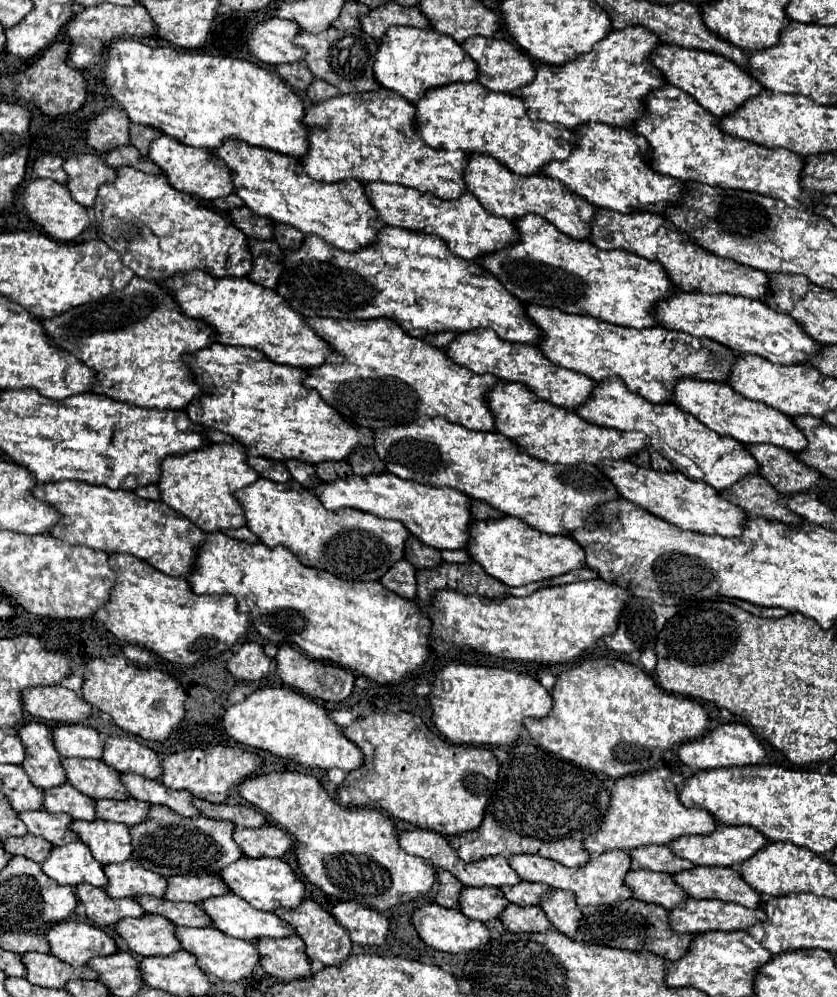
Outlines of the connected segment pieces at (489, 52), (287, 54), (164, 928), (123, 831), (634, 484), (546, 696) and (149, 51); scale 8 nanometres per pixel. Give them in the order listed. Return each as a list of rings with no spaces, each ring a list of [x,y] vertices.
[[[472,36],[462,42],[462,48],[474,58],[474,62],[480,68],[478,82],[490,88],[492,92],[516,92],[536,78],[536,68],[528,54],[518,48],[514,42],[508,40],[496,40],[496,38],[484,38],[484,36]]]
[[[270,18],[252,32],[248,46],[252,54],[266,64],[302,62],[306,56],[306,50],[294,44],[294,38],[300,32],[302,32],[300,26],[292,20]]]
[[[158,914],[142,918],[124,918],[116,924],[118,934],[138,956],[170,956],[180,950],[176,926]]]
[[[74,820],[72,830],[80,836],[84,844],[90,846],[92,856],[100,864],[124,862],[132,856],[132,836],[130,826],[106,822],[106,820]]]
[[[612,460],[612,464],[598,464],[598,468],[604,470],[604,474],[614,482],[624,500],[634,502],[650,514],[676,524],[678,528],[700,534],[718,534],[724,538],[740,538],[746,528],[748,514],[740,506],[730,504],[712,486],[700,480],[690,480],[682,472],[654,472],[628,460]]]
[[[448,664],[442,668],[436,676],[434,690],[430,694],[430,702],[434,708],[434,724],[436,728],[446,736],[448,742],[452,744],[462,744],[462,746],[482,746],[482,744],[492,744],[492,746],[508,746],[514,744],[524,730],[522,720],[532,716],[532,718],[544,718],[552,710],[552,694],[532,676],[528,674],[516,674],[504,668],[497,668],[483,665],[468,664]]]
[[[120,38],[110,46],[104,80],[132,122],[150,124],[182,144],[216,150],[224,140],[234,138],[294,158],[308,152],[312,128],[304,124],[304,100],[278,74],[266,72],[256,62],[182,52],[172,46],[150,48]]]

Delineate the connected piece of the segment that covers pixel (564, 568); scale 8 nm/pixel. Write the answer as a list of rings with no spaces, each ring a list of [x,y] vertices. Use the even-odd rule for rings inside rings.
[[[506,516],[500,520],[476,520],[470,534],[472,540],[468,544],[468,552],[472,552],[472,560],[482,564],[490,576],[506,586],[524,586],[584,568],[584,548],[574,538],[544,534],[518,518]]]

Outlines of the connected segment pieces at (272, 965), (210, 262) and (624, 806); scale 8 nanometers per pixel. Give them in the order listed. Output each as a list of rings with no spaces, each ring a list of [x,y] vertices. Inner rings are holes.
[[[288,936],[280,940],[260,940],[256,942],[260,952],[260,966],[276,978],[300,980],[312,976],[312,964],[304,950],[300,936]]]
[[[130,166],[118,168],[118,178],[112,184],[104,184],[98,190],[94,212],[96,212],[98,236],[112,250],[120,252],[124,266],[134,270],[134,274],[140,278],[164,282],[172,276],[182,276],[192,270],[204,270],[210,276],[220,276],[220,278],[222,276],[244,278],[252,270],[252,254],[248,246],[248,236],[240,232],[230,220],[226,220],[214,208],[208,208],[194,196],[170,186],[164,174],[154,176]]]
[[[654,768],[642,774],[618,778],[612,788],[612,808],[608,808],[600,832],[588,836],[584,848],[588,848],[592,856],[598,856],[616,848],[632,850],[646,844],[670,844],[688,834],[710,834],[718,826],[716,818],[706,810],[686,808],[680,802],[672,774],[670,768]]]

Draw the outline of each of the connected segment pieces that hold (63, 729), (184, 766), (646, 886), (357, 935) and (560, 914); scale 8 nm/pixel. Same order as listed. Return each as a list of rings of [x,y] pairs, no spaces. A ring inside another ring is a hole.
[[[64,724],[54,728],[54,744],[64,758],[102,756],[104,740],[96,728],[82,724]]]
[[[206,746],[206,748],[190,748],[190,750],[182,750],[176,754],[170,754],[168,758],[162,760],[162,768],[164,768],[164,776],[162,782],[168,788],[176,788],[176,790],[190,790],[196,798],[204,798],[208,802],[226,802],[230,796],[230,790],[236,788],[240,782],[244,782],[244,778],[252,776],[258,772],[258,768],[264,766],[264,760],[254,754],[248,752],[240,746]]]
[[[632,870],[632,872],[628,872],[626,880],[634,892],[634,898],[660,904],[666,910],[672,910],[678,904],[688,900],[688,894],[684,892],[684,888],[678,886],[674,882],[674,878],[670,874],[664,874],[664,872]]]
[[[338,902],[332,916],[350,932],[354,944],[382,946],[390,932],[390,922],[378,910],[366,908],[356,902]]]
[[[552,890],[548,896],[544,896],[544,900],[540,900],[540,908],[546,912],[548,920],[558,932],[574,938],[582,920],[582,910],[576,904],[574,892]]]

